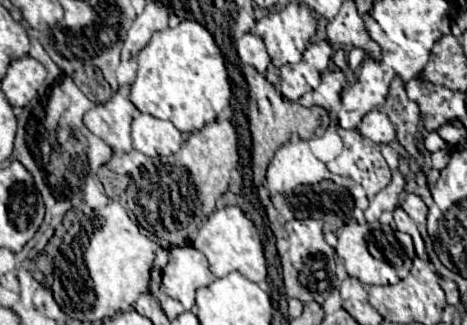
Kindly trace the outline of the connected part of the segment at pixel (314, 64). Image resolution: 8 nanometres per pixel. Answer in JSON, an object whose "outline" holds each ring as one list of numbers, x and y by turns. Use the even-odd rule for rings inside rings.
{"outline":[[328,41,310,43,299,63,280,68,281,93,290,101,298,101,305,93,312,91,312,87,317,88,332,53,334,47]]}

